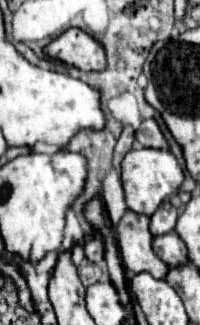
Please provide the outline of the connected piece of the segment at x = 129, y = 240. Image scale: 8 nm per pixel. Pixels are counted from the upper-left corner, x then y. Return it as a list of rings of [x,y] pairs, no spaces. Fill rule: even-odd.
[[[130,209],[116,225],[116,239],[126,269],[132,273],[150,273],[156,279],[164,279],[168,265],[152,251],[152,233],[148,231],[150,217],[132,213]]]

